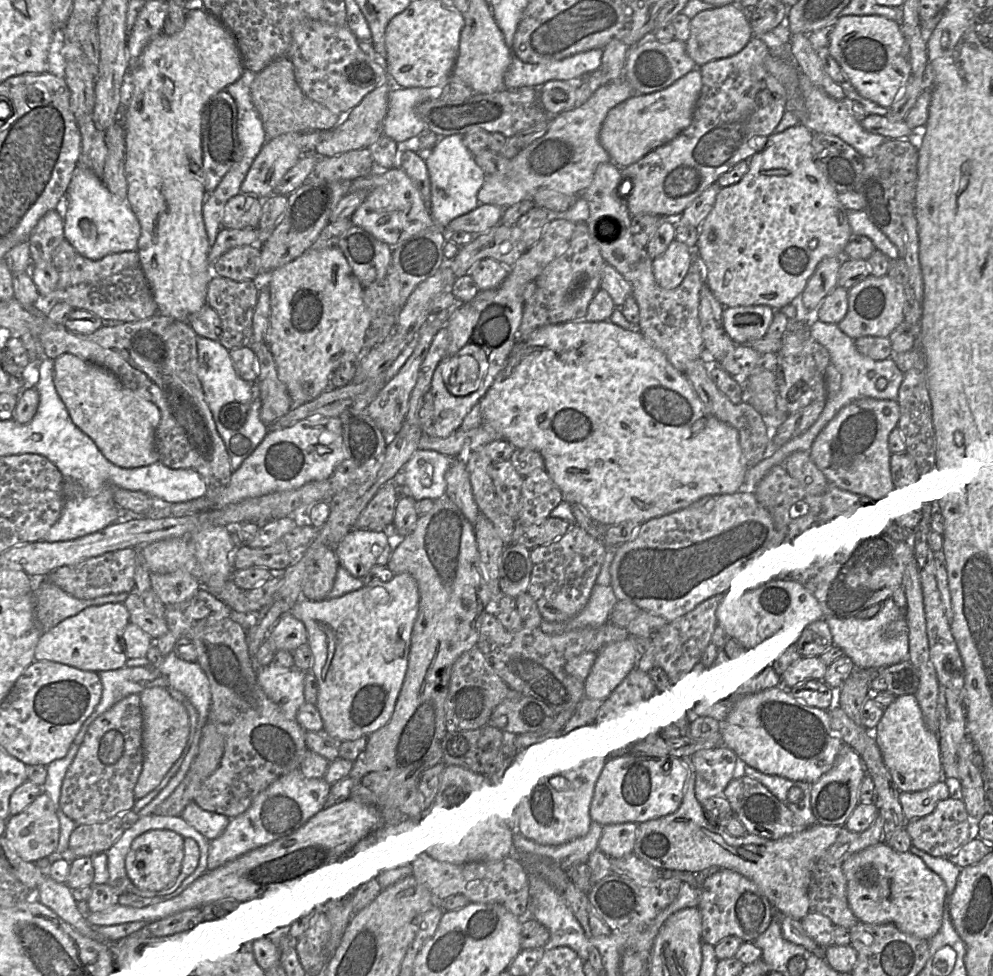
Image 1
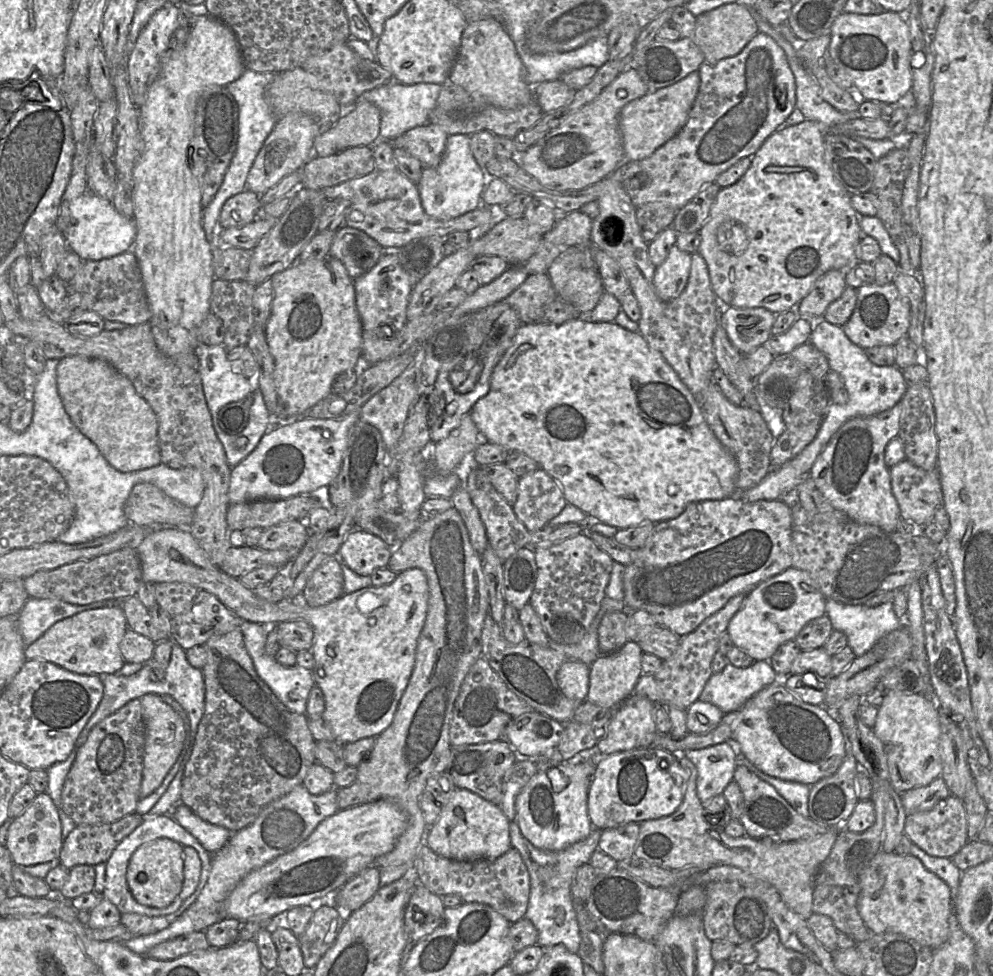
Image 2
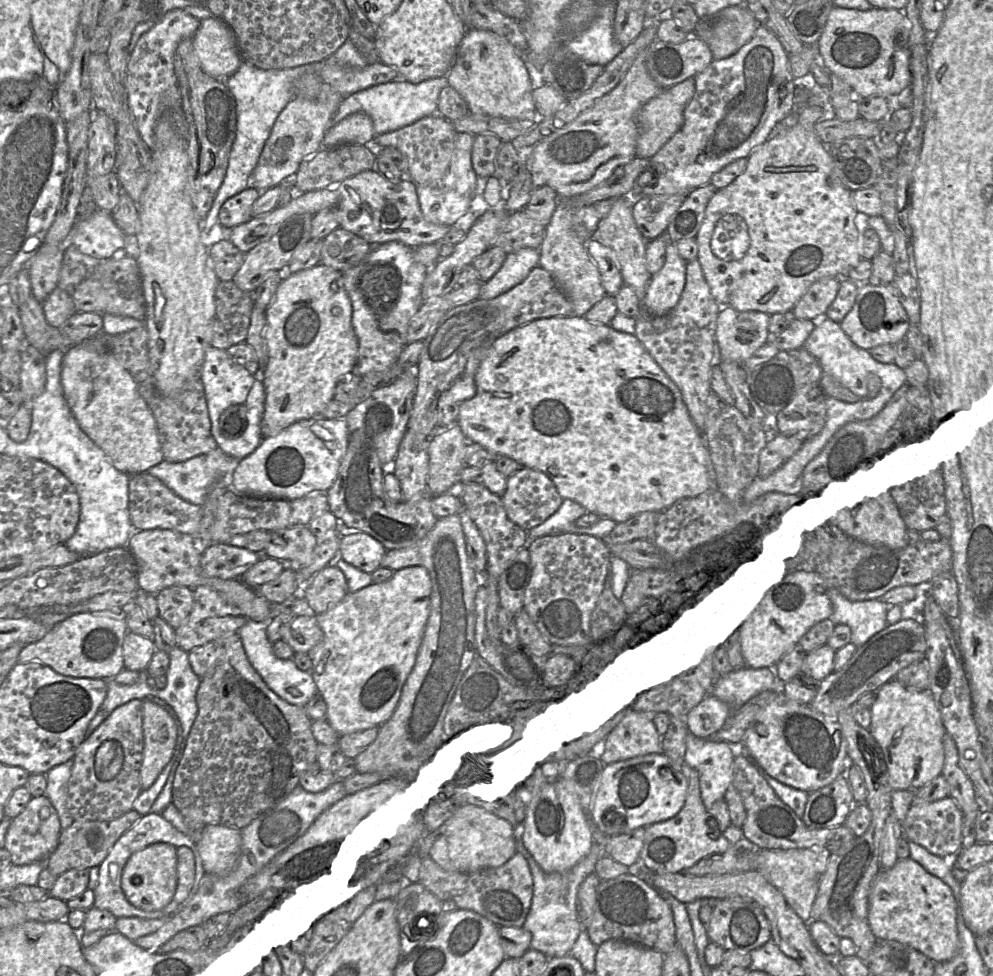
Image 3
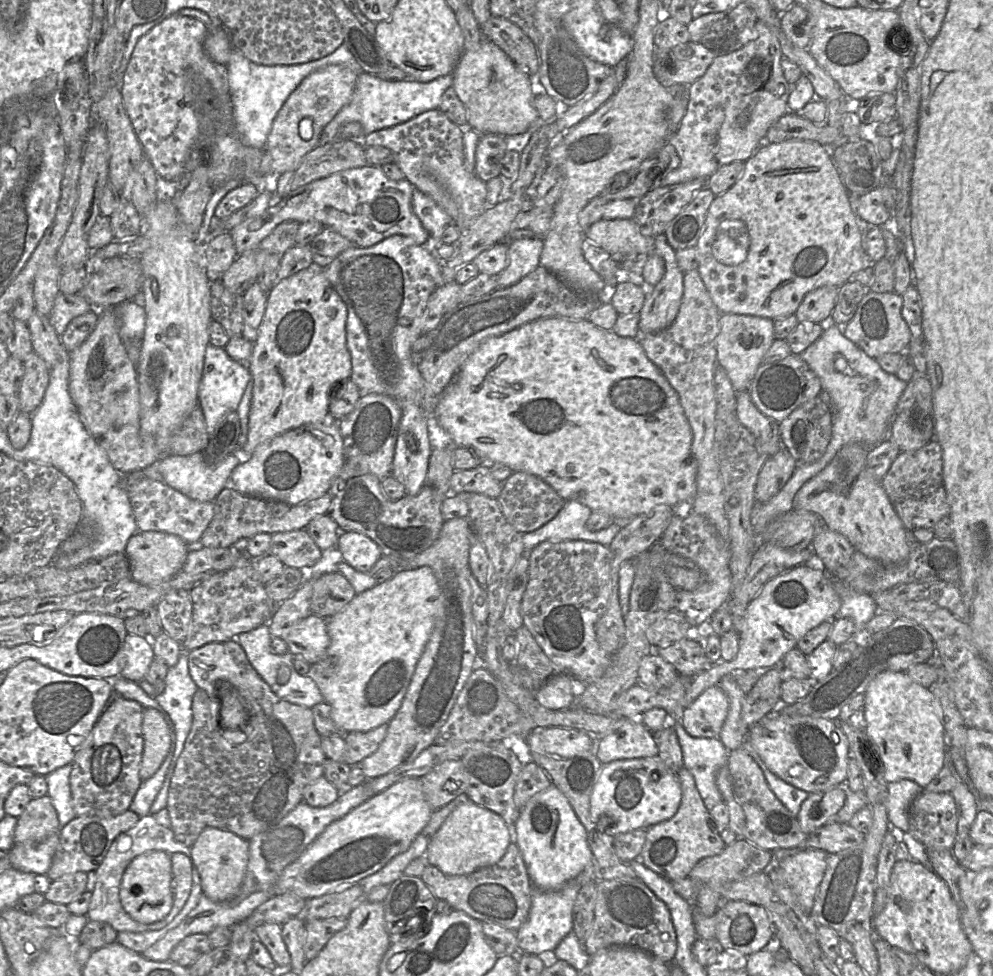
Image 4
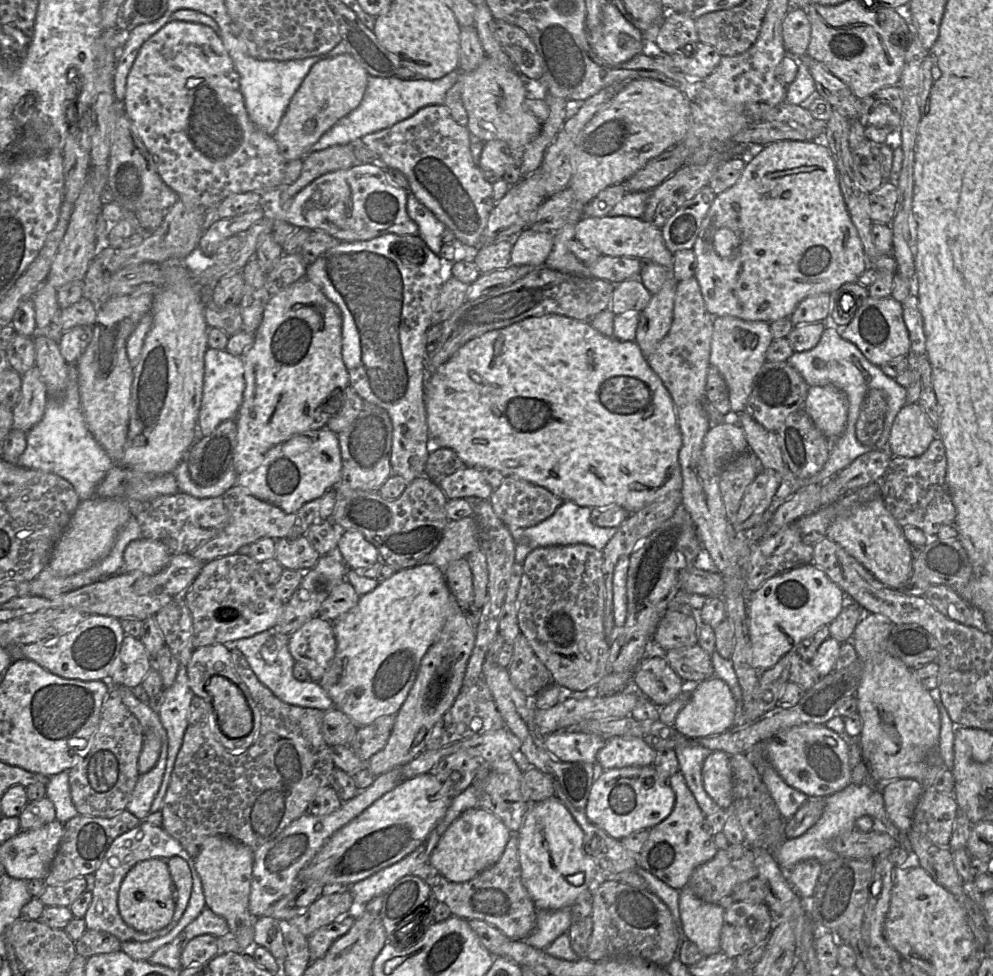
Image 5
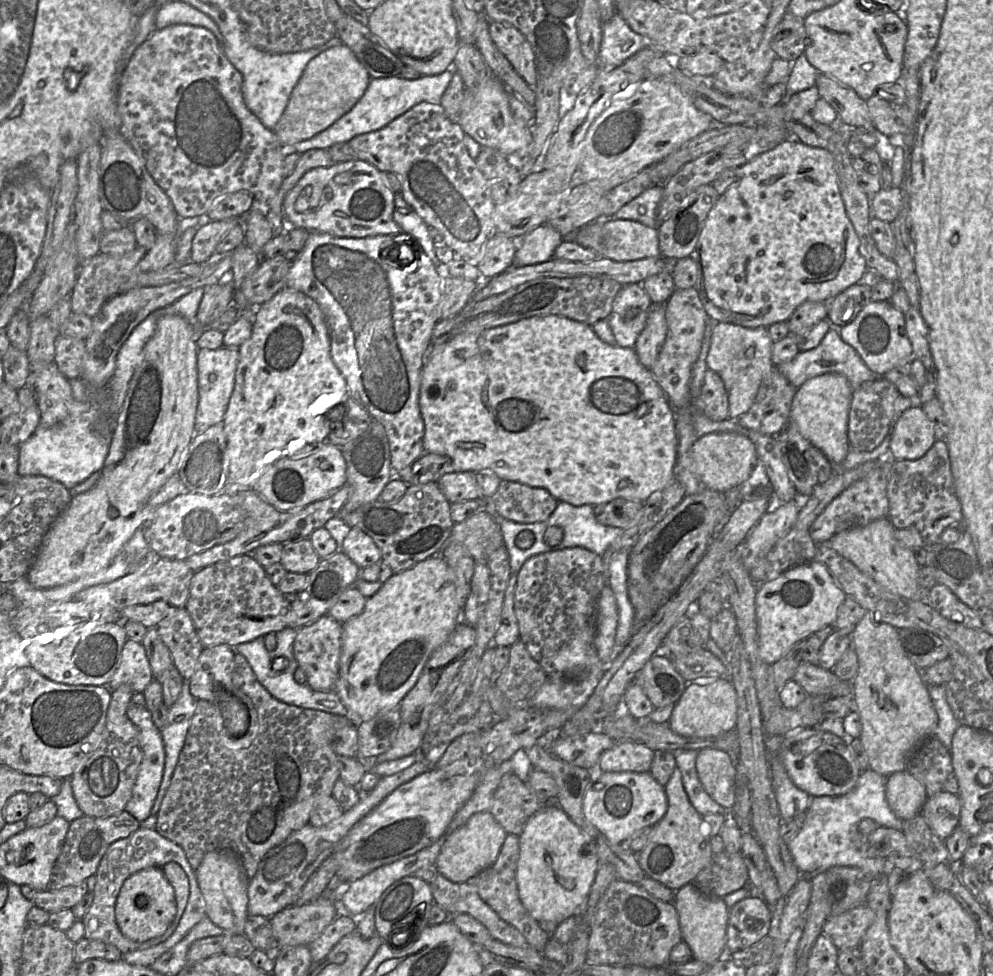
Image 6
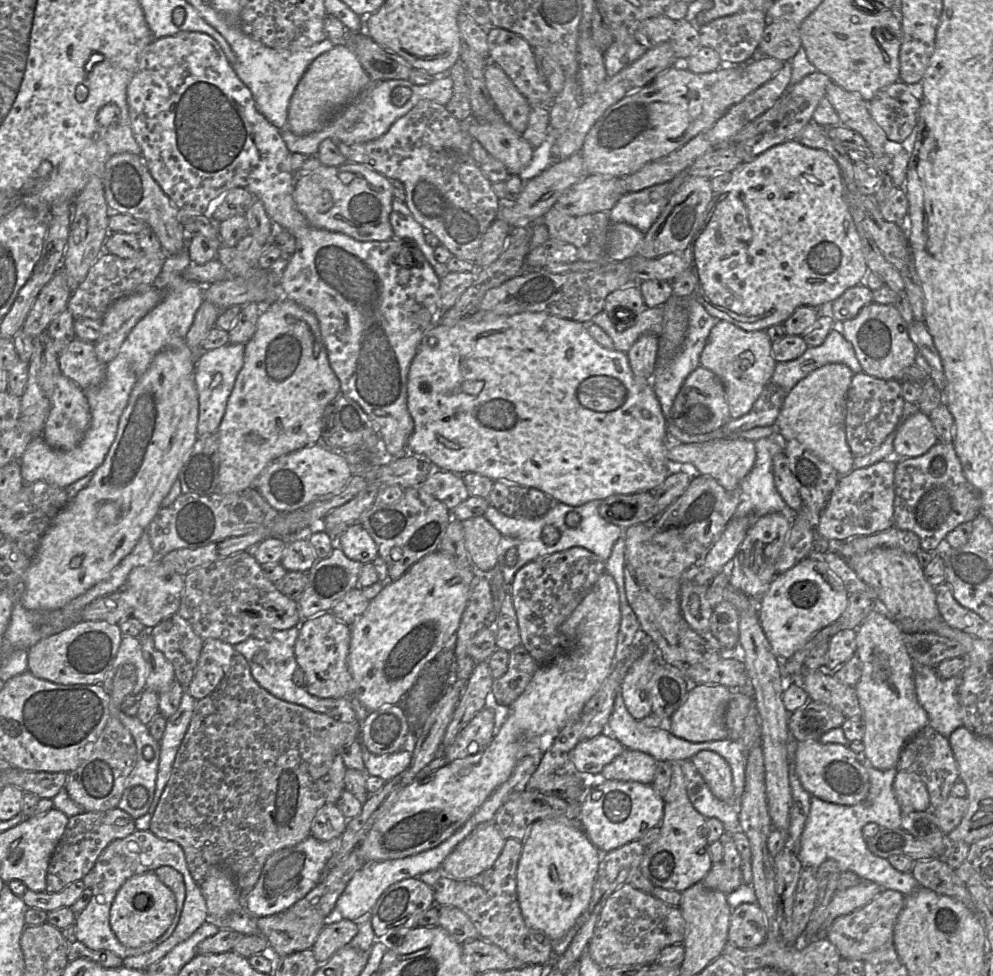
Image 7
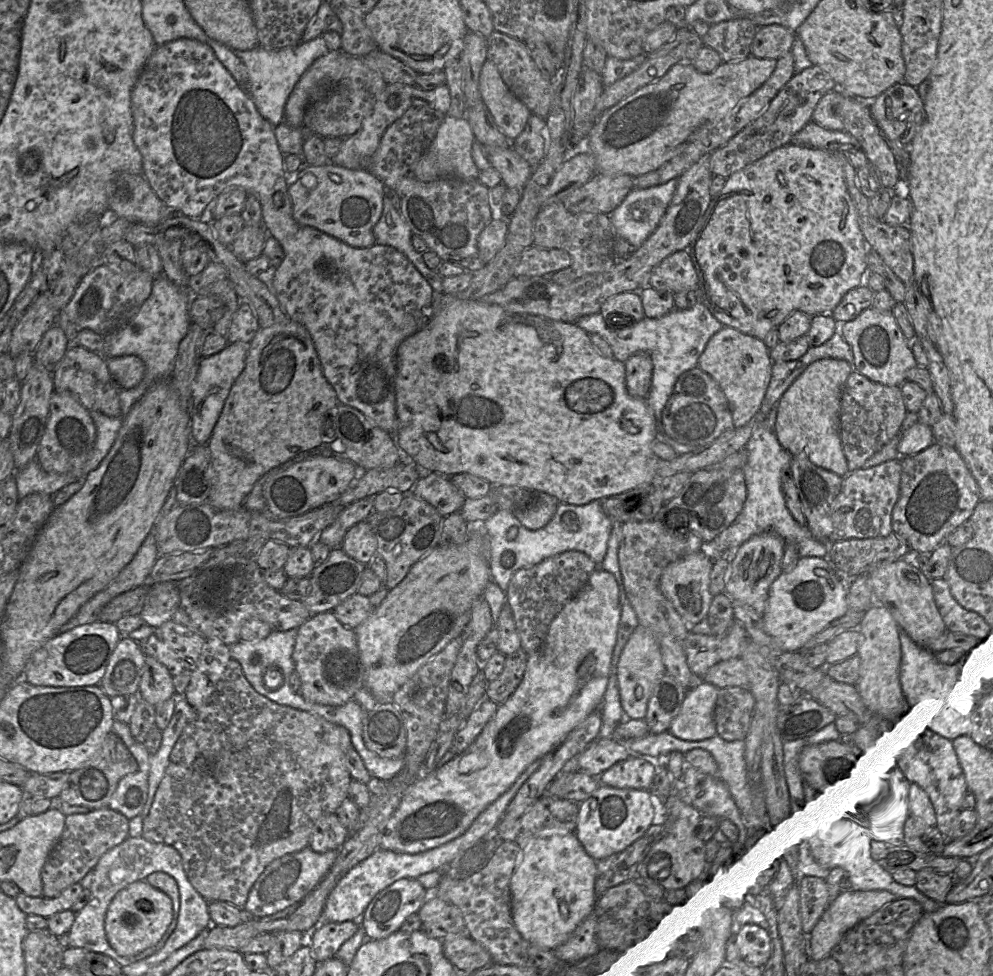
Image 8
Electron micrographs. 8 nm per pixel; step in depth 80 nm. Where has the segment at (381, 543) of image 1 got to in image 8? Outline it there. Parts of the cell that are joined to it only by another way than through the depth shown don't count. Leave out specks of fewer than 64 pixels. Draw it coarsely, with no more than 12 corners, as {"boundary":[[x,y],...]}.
{"boundary":[[364,520],[349,528],[341,548],[368,565],[377,539]]}

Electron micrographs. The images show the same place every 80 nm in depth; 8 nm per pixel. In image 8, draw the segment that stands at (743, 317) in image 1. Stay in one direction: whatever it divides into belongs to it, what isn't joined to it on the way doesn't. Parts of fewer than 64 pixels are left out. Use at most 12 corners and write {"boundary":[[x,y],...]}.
{"boundary":[[723,326],[698,367],[733,424],[759,411],[773,361],[764,341]]}

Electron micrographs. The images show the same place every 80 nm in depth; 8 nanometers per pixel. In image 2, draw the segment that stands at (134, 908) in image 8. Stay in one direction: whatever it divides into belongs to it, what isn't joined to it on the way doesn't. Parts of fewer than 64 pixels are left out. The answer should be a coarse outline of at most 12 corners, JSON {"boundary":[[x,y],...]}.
{"boundary":[[141,845],[127,868],[135,900],[169,906],[181,890],[183,847]]}

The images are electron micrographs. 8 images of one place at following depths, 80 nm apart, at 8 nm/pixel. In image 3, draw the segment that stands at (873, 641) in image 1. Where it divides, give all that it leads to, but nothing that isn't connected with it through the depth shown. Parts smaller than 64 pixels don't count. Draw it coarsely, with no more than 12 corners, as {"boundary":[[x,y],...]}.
{"boundary":[[835,588],[827,594],[829,619],[849,626],[857,647],[889,626],[892,604],[879,598],[851,601]]}

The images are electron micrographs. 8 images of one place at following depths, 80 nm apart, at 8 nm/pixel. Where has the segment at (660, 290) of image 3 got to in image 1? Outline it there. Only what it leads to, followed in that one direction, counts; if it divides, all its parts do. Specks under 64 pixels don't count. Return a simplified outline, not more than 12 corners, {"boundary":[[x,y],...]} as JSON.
{"boundary":[[675,237],[653,259],[657,283],[677,288],[695,249]]}

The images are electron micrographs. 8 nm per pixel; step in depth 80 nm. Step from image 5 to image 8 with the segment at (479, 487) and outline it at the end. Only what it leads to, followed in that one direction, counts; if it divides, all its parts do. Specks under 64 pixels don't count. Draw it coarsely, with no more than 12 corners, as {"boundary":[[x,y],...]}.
{"boundary":[[450,477],[419,478],[411,493],[442,517],[460,511],[466,499]]}

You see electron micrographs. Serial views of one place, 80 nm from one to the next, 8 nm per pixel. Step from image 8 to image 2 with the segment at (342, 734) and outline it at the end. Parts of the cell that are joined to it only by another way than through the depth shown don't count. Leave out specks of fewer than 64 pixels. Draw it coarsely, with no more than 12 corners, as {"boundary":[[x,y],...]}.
{"boundary":[[239,627],[204,645],[179,804],[234,833],[317,762]]}

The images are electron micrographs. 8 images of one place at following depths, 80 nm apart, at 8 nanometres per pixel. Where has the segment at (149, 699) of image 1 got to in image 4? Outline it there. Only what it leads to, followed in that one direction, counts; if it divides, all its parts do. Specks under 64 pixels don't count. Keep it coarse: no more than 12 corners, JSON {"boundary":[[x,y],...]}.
{"boundary":[[143,711],[140,778],[152,777],[171,746],[162,714]]}

